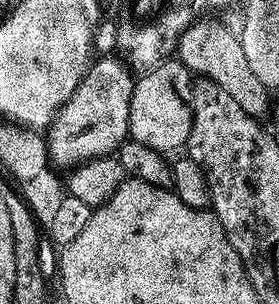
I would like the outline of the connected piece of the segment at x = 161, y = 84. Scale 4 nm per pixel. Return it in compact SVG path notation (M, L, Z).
M180 62L160 64L150 72L136 77L129 111L129 136L132 140L166 154L172 154L176 148L184 149L188 145L193 125L193 105L187 95L189 79L189 69Z

